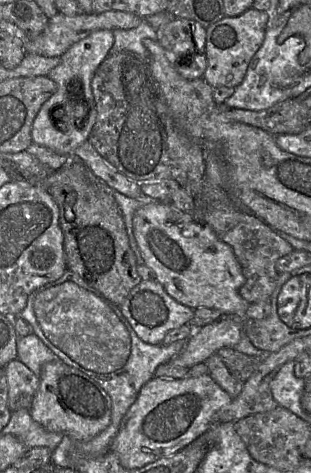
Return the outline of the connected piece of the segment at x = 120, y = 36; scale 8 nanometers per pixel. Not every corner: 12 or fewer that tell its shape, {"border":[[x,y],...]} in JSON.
{"border":[[145,20],[131,29],[114,29],[111,52],[127,50],[148,62],[144,39],[156,39]]}

